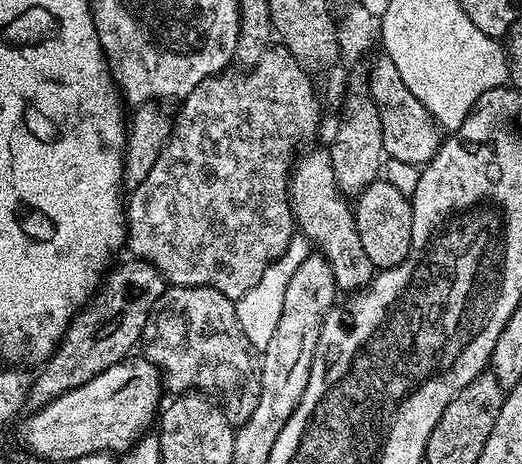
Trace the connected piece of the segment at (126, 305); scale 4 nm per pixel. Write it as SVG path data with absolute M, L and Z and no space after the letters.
M129 260L123 265L115 264L107 272L98 286L98 292L90 298L85 308L74 314L57 349L41 362L42 370L33 374L26 396L26 405L31 410L41 409L52 399L68 391L76 391L76 387L84 387L88 379L96 379L100 371L108 371L108 367L120 363L135 352L141 342L149 312L168 288L168 282L150 262Z

